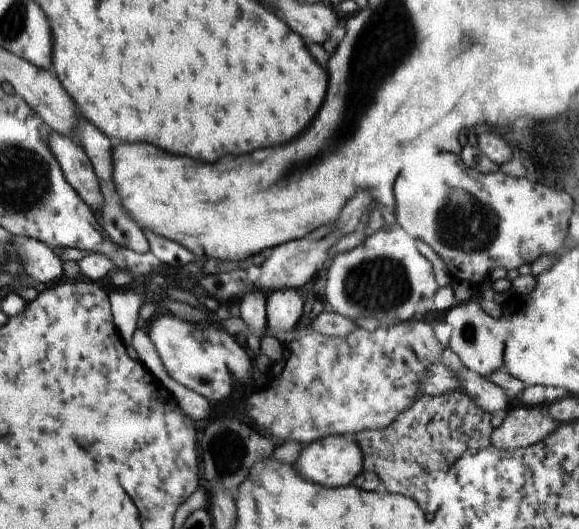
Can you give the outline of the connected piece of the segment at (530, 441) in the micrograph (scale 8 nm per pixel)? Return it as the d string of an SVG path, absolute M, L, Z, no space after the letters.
M525 406L508 409L500 425L493 429L492 445L498 449L517 449L535 445L554 433L560 425L552 415L543 415L540 407Z

